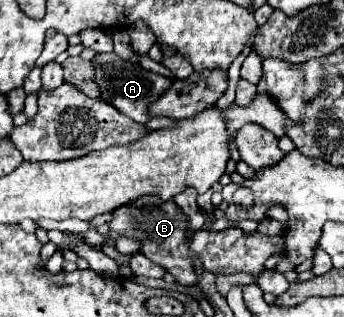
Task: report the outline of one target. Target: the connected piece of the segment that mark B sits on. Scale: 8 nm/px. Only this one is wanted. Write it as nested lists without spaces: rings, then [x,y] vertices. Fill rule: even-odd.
[[[155,195],[139,197],[127,205],[121,205],[113,213],[113,221],[109,223],[111,231],[119,237],[129,237],[139,241],[143,253],[149,261],[167,269],[177,283],[181,285],[195,285],[199,281],[195,261],[201,261],[205,273],[249,273],[257,277],[265,269],[265,261],[269,255],[283,249],[281,237],[267,237],[259,231],[245,233],[243,229],[225,229],[225,231],[211,231],[211,229],[197,229],[195,233],[187,231],[187,215],[175,205],[175,201],[161,201]]]

